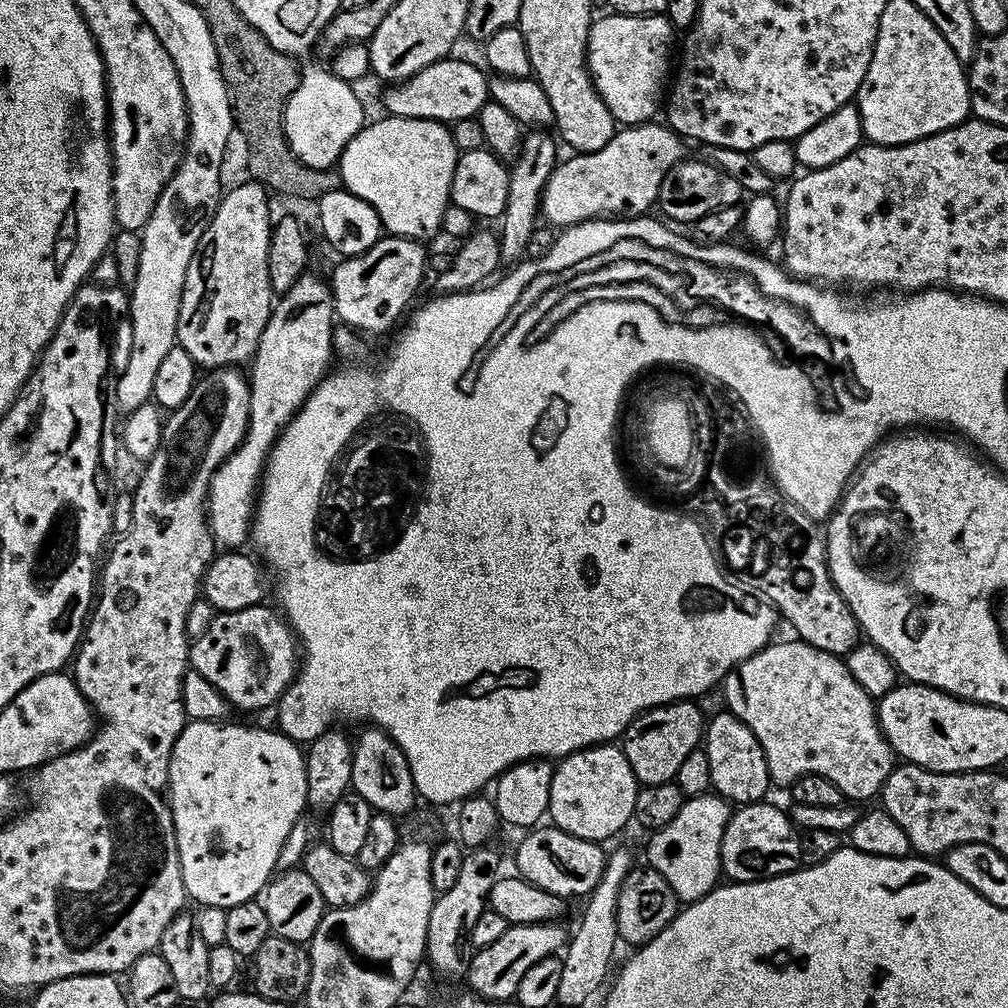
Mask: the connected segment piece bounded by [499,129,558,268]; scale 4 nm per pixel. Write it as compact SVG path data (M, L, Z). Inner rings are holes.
M545 129L529 131L520 144L520 152L513 161L508 173L510 190L507 191L507 206L500 217L500 262L503 267L509 268L518 264L527 255L530 235L536 227L535 218L539 217L540 199L550 174L558 163L556 156L557 139L549 135Z

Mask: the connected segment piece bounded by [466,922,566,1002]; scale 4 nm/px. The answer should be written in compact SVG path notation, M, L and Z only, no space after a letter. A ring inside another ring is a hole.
M545 922L542 924L513 924L498 938L498 942L490 942L490 946L477 948L471 953L469 968L466 973L466 980L473 993L481 996L483 1000L503 1000L511 1001L518 990L518 982L522 982L522 974L534 966L534 962L542 962L542 958L555 956L565 947L566 932L564 936L563 923Z

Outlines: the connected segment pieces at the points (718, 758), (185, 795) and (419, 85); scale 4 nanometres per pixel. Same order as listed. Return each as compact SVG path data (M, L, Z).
M731 712L709 719L706 724L706 751L710 758L710 778L715 795L736 806L763 801L770 789L766 754L749 728Z
M193 720L185 723L180 737L174 742L174 750L168 767L168 788L170 789L170 807L172 821L176 827L176 845L182 866L184 891L189 897L197 900L197 905L214 906L215 908L230 909L238 906L238 902L255 900L263 893L265 886L275 873L275 862L278 859L282 842L294 826L294 822L301 819L305 811L308 795L306 794L306 770L304 769L305 753L297 741L290 739L279 730L271 732L268 728L247 728L244 724L228 724L229 722L202 722Z
M445 58L426 66L416 76L393 83L384 96L387 111L393 116L405 116L415 120L439 120L451 122L476 116L483 104L489 103L489 77L483 76L472 64L464 60Z

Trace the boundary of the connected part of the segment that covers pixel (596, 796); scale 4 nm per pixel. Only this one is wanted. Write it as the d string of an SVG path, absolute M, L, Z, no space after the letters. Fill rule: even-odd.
M612 742L594 744L563 757L553 767L548 816L564 832L605 842L630 824L637 787L636 775L630 770L630 762L626 762L623 747Z

